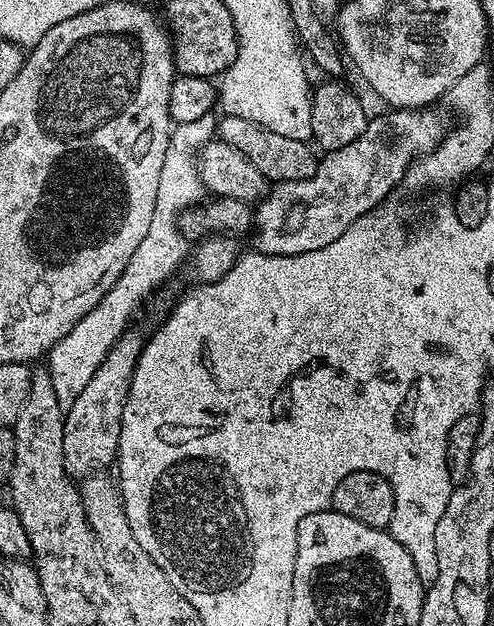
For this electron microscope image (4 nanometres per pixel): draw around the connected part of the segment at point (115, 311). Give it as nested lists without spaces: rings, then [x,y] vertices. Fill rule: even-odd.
[[[169,146],[166,153],[166,161],[162,165],[162,173],[158,177],[158,197],[154,205],[154,217],[150,221],[150,229],[146,229],[146,237],[142,237],[142,245],[138,245],[138,249],[134,249],[134,253],[130,257],[130,261],[126,265],[126,269],[122,273],[122,277],[118,277],[118,281],[114,281],[114,285],[106,293],[106,297],[102,297],[102,301],[98,301],[98,305],[94,309],[90,309],[90,313],[86,313],[86,317],[82,317],[82,321],[78,321],[78,325],[74,325],[74,329],[70,329],[71,335],[104,335],[104,343],[115,345],[117,339],[129,330],[128,318],[132,315],[132,310],[163,281],[167,275],[172,275],[176,271],[176,266],[180,262],[187,260],[190,255],[190,245],[184,240],[184,235],[180,232],[180,227],[176,224],[176,218],[179,217],[180,211],[184,211],[187,207],[192,207],[196,203],[196,191],[203,192],[205,185],[200,180],[200,174],[196,168],[197,156],[192,155],[184,147]]]

